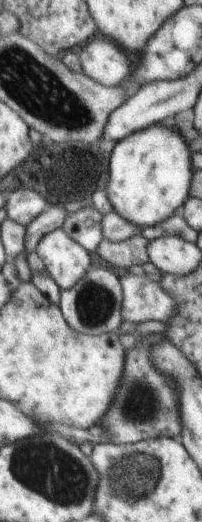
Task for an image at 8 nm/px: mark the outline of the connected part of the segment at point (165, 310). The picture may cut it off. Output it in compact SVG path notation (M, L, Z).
M127 273L120 279L123 290L122 319L133 323L147 323L147 321L165 321L176 314L176 303L165 293L157 282L149 281L146 275Z

